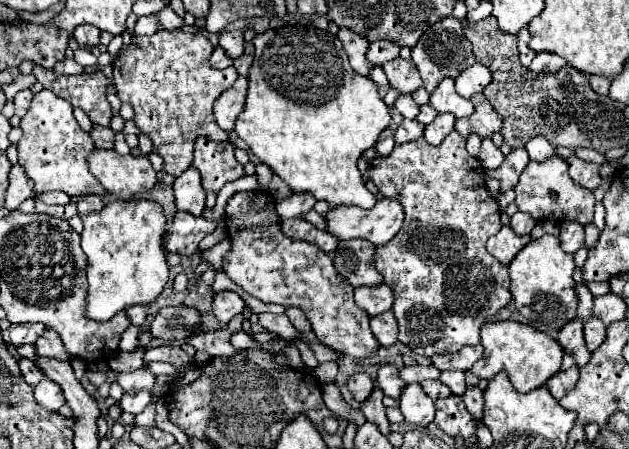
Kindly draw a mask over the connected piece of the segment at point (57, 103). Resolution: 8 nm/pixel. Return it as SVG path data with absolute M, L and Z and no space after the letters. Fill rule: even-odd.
M42 89L34 95L28 113L20 121L22 139L18 143L20 165L26 175L34 181L36 193L60 189L70 197L82 195L100 195L104 197L108 191L100 185L100 181L88 169L88 155L96 149L94 141L86 131L80 129L74 117L74 109L64 99L58 99L50 89Z

